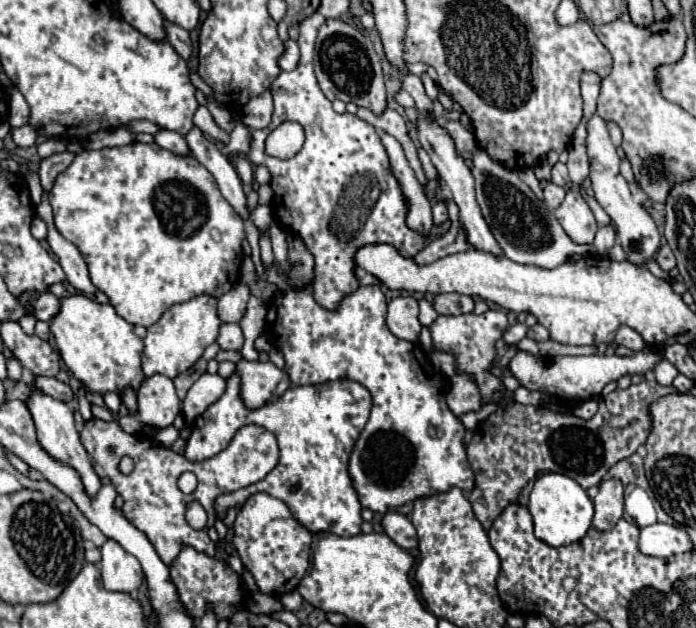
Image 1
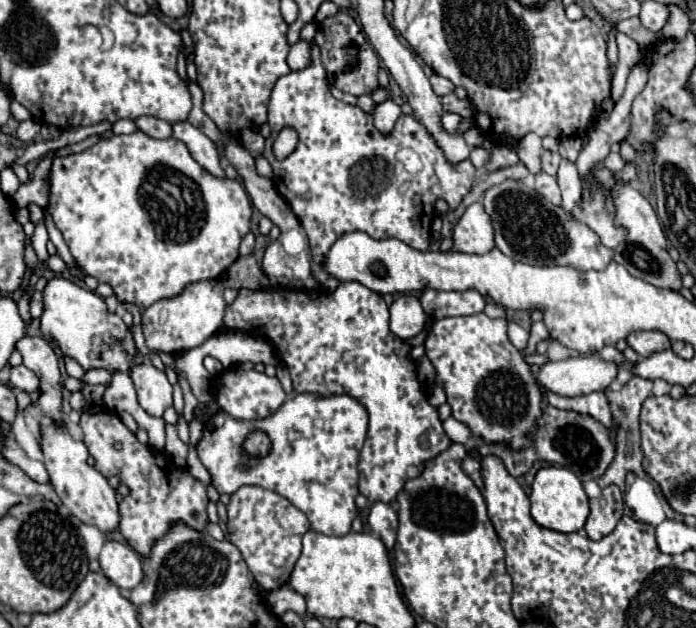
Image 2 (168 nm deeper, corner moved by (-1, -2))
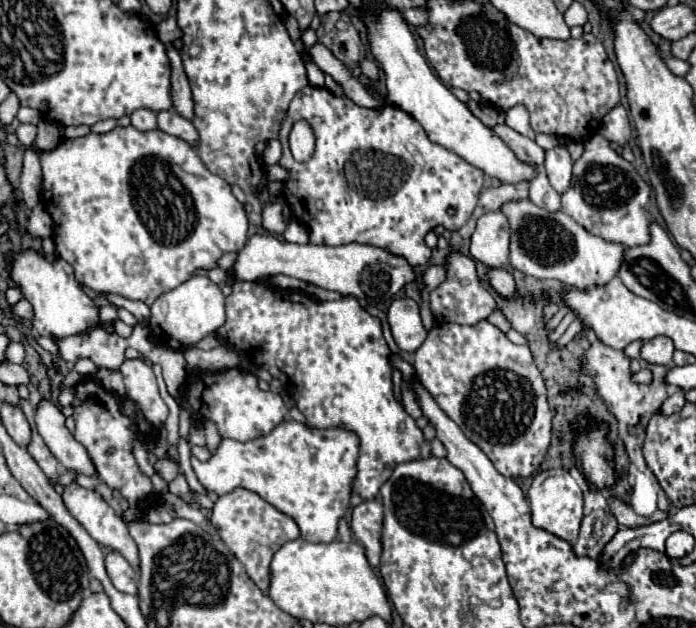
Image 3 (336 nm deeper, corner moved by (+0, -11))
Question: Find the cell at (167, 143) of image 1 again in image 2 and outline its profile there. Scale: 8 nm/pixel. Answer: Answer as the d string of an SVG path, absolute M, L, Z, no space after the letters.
M143 115L143 117L135 119L135 125L139 127L139 131L143 131L143 133L155 137L155 139L167 139L167 137L171 137L171 123L167 123L163 119Z

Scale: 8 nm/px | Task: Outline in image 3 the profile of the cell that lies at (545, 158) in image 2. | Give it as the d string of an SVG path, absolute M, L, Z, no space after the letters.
M506 124L494 126L494 134L518 156L518 160L522 160L524 164L534 164L534 166L544 166L544 150L530 138L518 134L516 130L512 130Z

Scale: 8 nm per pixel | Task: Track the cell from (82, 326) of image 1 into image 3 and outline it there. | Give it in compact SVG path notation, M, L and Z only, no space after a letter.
M26 250L16 256L12 256L10 262L10 276L12 280L20 286L24 298L34 306L34 318L32 318L32 328L38 336L48 336L48 338L62 338L62 336L76 336L78 332L86 332L90 324L98 324L98 306L94 300L82 290L82 286L76 282L72 266L64 262L62 258L58 260L46 260L44 256Z

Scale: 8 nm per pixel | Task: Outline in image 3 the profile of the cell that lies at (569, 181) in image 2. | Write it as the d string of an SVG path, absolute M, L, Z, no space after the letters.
M556 146L552 150L546 150L544 168L546 168L546 174L548 174L552 188L558 194L562 194L562 192L566 192L566 188L570 188L572 160L570 160L570 154L564 146Z

